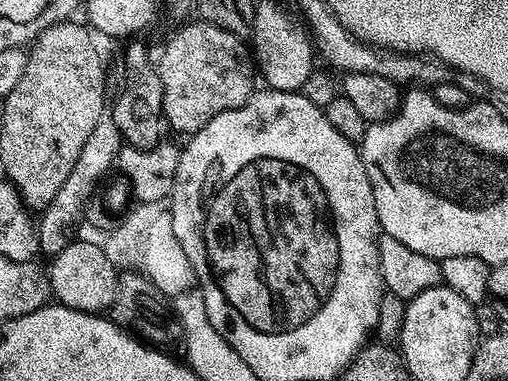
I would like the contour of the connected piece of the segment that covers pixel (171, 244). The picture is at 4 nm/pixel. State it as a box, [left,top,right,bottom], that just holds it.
[76,200,197,298]

